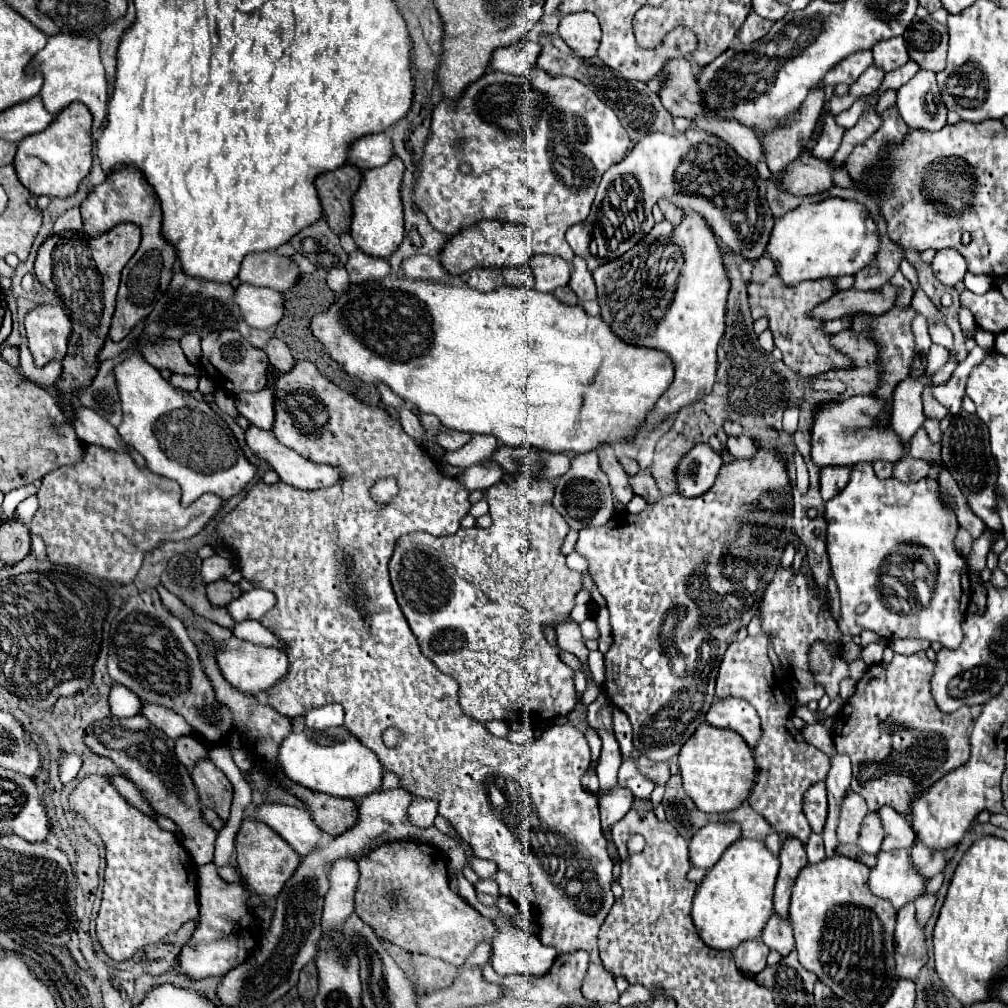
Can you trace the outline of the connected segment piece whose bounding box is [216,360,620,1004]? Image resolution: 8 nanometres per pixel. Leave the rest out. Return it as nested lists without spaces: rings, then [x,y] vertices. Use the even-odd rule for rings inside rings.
[[[298,360],[294,364],[294,368],[282,376],[278,376],[278,380],[274,382],[274,428],[272,432],[276,434],[276,438],[296,450],[298,454],[302,454],[304,458],[318,462],[318,464],[334,464],[340,470],[340,480],[338,484],[324,488],[324,490],[312,490],[312,492],[304,492],[304,490],[272,490],[272,486],[252,486],[250,492],[246,494],[246,498],[230,512],[226,514],[220,522],[218,522],[218,538],[224,542],[224,546],[234,554],[234,568],[242,574],[244,580],[252,582],[254,588],[264,588],[274,592],[276,596],[276,604],[274,608],[262,618],[262,626],[268,628],[276,638],[280,638],[286,644],[286,656],[288,656],[288,672],[286,676],[276,684],[274,690],[268,692],[266,702],[268,706],[272,706],[276,712],[280,712],[282,716],[288,718],[298,718],[304,716],[308,710],[312,708],[320,708],[324,704],[340,704],[344,708],[346,714],[346,728],[350,730],[350,734],[354,738],[358,738],[366,748],[370,748],[372,752],[378,752],[378,760],[384,766],[384,770],[394,772],[400,778],[400,786],[408,792],[412,792],[414,796],[420,798],[430,798],[436,800],[440,804],[440,816],[444,816],[446,820],[450,820],[450,824],[456,828],[458,836],[468,842],[472,846],[472,852],[478,858],[484,860],[492,860],[496,862],[496,866],[500,870],[510,868],[514,864],[528,864],[528,874],[530,874],[530,884],[532,890],[536,894],[536,906],[538,906],[538,926],[540,926],[540,940],[544,946],[552,946],[558,954],[568,954],[568,952],[576,952],[576,950],[586,950],[590,954],[590,966],[582,984],[582,994],[586,1000],[590,1002],[612,1002],[618,1000],[620,994],[616,990],[614,980],[610,980],[610,974],[602,968],[600,956],[598,956],[598,930],[602,926],[602,922],[606,920],[612,904],[614,904],[614,894],[610,890],[610,882],[612,882],[612,860],[608,854],[608,840],[602,836],[600,830],[600,816],[598,816],[598,798],[594,794],[590,794],[584,786],[582,786],[582,778],[584,772],[590,766],[590,746],[586,742],[584,736],[580,736],[572,726],[564,724],[554,724],[552,728],[548,728],[548,732],[544,732],[536,742],[532,744],[512,744],[506,738],[496,738],[492,736],[482,722],[472,720],[470,716],[466,716],[458,704],[458,684],[454,682],[454,678],[450,678],[448,674],[442,674],[438,670],[438,666],[426,658],[420,652],[420,646],[416,642],[416,636],[410,632],[408,622],[394,598],[392,586],[390,586],[390,576],[388,576],[388,562],[392,558],[392,550],[396,546],[396,540],[402,534],[410,534],[416,530],[424,530],[430,532],[434,536],[452,536],[458,532],[460,528],[460,520],[468,514],[470,510],[470,502],[468,502],[468,492],[466,488],[462,488],[462,484],[458,484],[458,480],[444,476],[436,462],[426,456],[422,452],[422,448],[416,444],[414,438],[410,438],[402,426],[384,410],[378,408],[370,408],[366,404],[362,404],[360,400],[356,400],[354,396],[350,396],[348,392],[344,392],[342,388],[334,386],[330,380],[326,380],[318,368],[308,362],[308,360]],[[378,478],[398,478],[398,488],[400,492],[394,496],[394,500],[386,502],[386,504],[378,504],[372,500],[370,490],[372,490],[372,482],[376,482]],[[386,728],[400,728],[406,734],[406,742],[402,742],[398,748],[386,748],[382,742],[382,732]]]

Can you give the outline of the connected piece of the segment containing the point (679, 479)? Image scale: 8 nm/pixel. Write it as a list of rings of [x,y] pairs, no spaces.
[[[696,444],[688,450],[676,468],[676,488],[684,498],[702,496],[708,492],[722,468],[722,458],[708,444]]]

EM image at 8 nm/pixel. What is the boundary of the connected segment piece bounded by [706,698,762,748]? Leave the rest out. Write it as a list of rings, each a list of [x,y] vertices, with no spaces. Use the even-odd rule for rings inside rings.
[[[728,698],[722,702],[714,702],[714,708],[706,714],[706,722],[718,728],[736,730],[750,748],[756,748],[762,738],[762,726],[758,712],[742,698]]]

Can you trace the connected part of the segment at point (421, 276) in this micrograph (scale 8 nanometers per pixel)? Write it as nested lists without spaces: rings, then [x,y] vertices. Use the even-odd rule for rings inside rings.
[[[414,254],[402,262],[402,272],[408,278],[414,280],[436,280],[436,282],[448,282],[448,274],[442,268],[442,264],[436,258],[424,256],[424,254]]]

